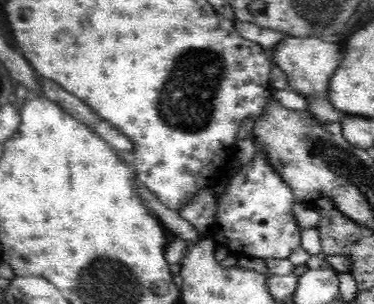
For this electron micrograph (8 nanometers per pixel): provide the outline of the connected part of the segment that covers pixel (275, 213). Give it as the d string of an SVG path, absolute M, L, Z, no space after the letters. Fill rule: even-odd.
M256 145L255 158L242 165L235 174L228 174L229 182L217 200L212 238L237 258L289 258L301 244L301 229L297 225L293 204L293 189L283 182L272 166L264 160Z

